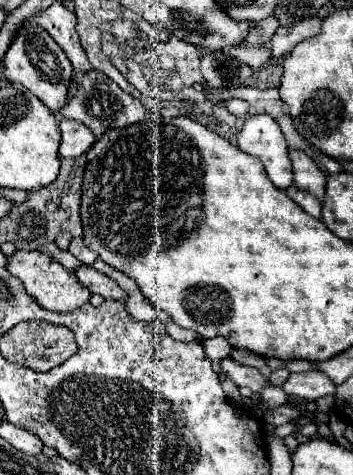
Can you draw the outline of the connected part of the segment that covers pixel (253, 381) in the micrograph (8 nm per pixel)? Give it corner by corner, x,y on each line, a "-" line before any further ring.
230,357
222,359
220,361
220,367
222,371
226,371
232,381
238,385
238,387
248,387
252,389
254,393
260,393
266,385
268,385
268,377
262,375
262,383
260,383
260,371
256,371
254,367
246,367
246,365
240,365
236,361
232,361

